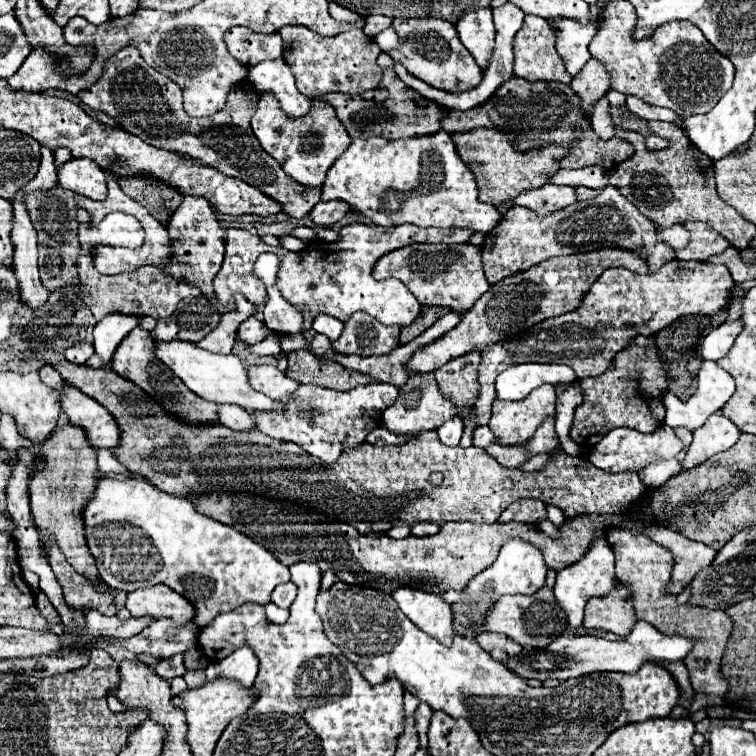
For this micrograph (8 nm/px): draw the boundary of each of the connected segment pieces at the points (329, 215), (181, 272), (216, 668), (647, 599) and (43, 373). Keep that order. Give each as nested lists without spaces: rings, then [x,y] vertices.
[[[333,200],[333,202],[317,202],[315,208],[309,212],[313,224],[317,226],[333,226],[335,222],[339,222],[345,214],[347,214],[347,206],[343,206],[343,202]]]
[[[185,196],[181,206],[171,216],[167,230],[173,240],[173,260],[171,266],[167,266],[165,274],[185,284],[193,284],[201,288],[203,296],[207,296],[209,300],[217,300],[213,292],[213,278],[219,272],[225,254],[225,228],[219,224],[211,204],[199,196]]]
[[[242,646],[221,662],[211,662],[205,674],[207,674],[207,680],[225,676],[229,680],[239,682],[243,688],[251,688],[257,678],[257,670],[259,670],[259,664],[253,651],[248,646]]]
[[[609,528],[607,530],[607,542],[615,552],[615,564],[617,564],[617,578],[631,588],[633,608],[639,620],[651,622],[651,626],[659,628],[667,636],[695,636],[697,644],[695,650],[691,650],[683,664],[689,670],[689,682],[695,692],[701,692],[707,696],[709,706],[725,706],[727,698],[727,680],[719,676],[719,664],[721,654],[725,650],[725,644],[729,640],[733,622],[729,616],[721,610],[707,610],[707,608],[695,608],[695,606],[677,606],[675,598],[671,594],[665,594],[663,588],[667,586],[673,570],[673,556],[659,544],[647,540],[643,534],[635,534],[631,530],[619,530]]]
[[[49,364],[44,365],[38,370],[41,380],[49,387],[55,390],[65,388],[66,382],[61,378],[61,375]]]

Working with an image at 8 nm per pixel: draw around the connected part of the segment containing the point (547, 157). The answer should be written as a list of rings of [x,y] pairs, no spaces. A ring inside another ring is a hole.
[[[477,128],[471,132],[455,134],[453,142],[461,158],[479,178],[479,200],[493,206],[511,202],[515,196],[519,196],[519,192],[547,184],[549,178],[559,170],[557,162],[567,156],[567,148],[563,148],[561,144],[549,144],[547,148],[537,148],[531,152],[517,152],[511,144],[511,138],[493,128]]]

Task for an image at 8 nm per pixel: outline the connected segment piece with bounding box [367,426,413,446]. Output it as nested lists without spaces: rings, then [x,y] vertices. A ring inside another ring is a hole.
[[[379,426],[375,428],[369,436],[367,436],[367,442],[369,444],[375,444],[375,446],[385,446],[385,444],[405,444],[407,440],[411,440],[413,436],[395,436],[393,432],[387,432],[387,428]]]

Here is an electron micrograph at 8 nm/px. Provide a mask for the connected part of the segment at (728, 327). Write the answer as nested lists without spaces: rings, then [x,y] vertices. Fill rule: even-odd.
[[[737,318],[733,322],[725,322],[719,328],[711,330],[701,344],[703,360],[721,360],[729,352],[731,344],[735,342],[735,336],[739,336],[741,330],[743,330],[741,318]]]

